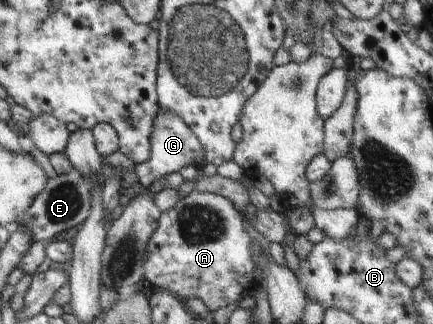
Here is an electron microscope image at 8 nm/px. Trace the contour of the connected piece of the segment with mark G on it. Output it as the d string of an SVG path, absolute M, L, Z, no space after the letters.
M158 112L154 118L152 136L150 136L151 154L148 161L136 165L136 175L142 186L150 187L156 179L179 172L188 165L204 166L204 150L195 134L183 122L183 118L172 112Z

